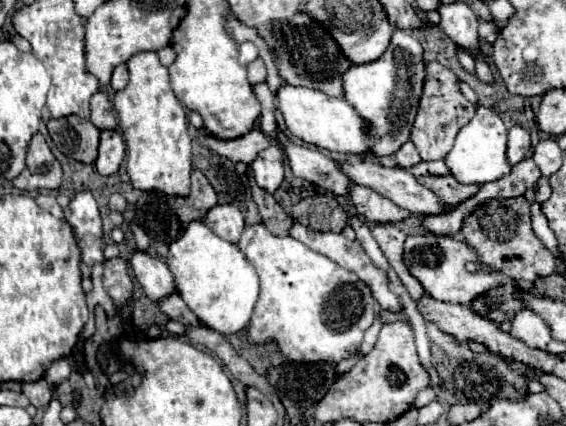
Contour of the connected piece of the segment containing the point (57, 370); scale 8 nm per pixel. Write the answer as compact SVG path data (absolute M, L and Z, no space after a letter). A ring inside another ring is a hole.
M59 358L55 362L49 364L47 372L45 372L45 380L49 382L49 386L55 386L55 384L61 384L71 372L71 366L67 362L67 358Z

